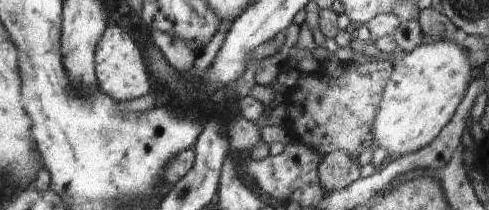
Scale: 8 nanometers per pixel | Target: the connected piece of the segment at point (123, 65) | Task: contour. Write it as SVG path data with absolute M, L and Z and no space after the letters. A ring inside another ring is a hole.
M109 25L100 39L96 49L96 79L101 91L117 101L125 102L145 96L151 92L149 73L143 65L143 51L135 45L135 41L117 25Z

